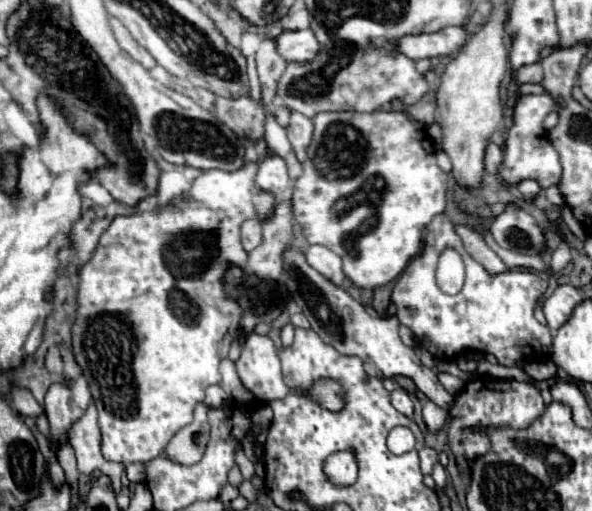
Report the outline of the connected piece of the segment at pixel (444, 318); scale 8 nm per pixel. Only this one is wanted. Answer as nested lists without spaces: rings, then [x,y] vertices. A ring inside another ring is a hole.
[[[439,215],[431,221],[431,225],[427,225],[421,255],[407,265],[397,281],[397,317],[413,331],[417,343],[423,345],[435,359],[451,359],[463,349],[469,349],[493,353],[499,365],[513,367],[517,361],[527,357],[527,349],[529,359],[543,357],[551,351],[551,329],[533,317],[533,305],[545,289],[547,281],[533,271],[505,271],[495,277],[489,275],[483,265],[469,257],[455,225],[445,215]],[[443,249],[455,249],[463,255],[467,265],[465,287],[461,295],[455,297],[445,295],[435,283],[435,263]]]

